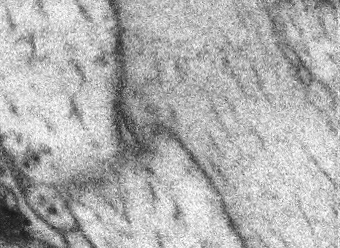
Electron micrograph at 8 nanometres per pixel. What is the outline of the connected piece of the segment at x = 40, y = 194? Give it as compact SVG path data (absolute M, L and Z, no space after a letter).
M22 183L25 189L24 198L30 208L39 218L58 232L68 231L77 227L74 216L69 212L63 194L46 185L28 185Z

